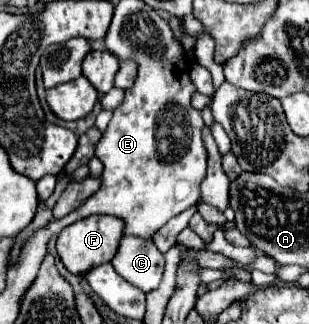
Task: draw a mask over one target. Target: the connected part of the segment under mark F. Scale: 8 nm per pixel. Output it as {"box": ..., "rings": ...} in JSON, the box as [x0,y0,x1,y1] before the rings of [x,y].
{"box":[56,216,124,276],"rings":[[[88,216],[62,230],[62,234],[58,236],[58,242],[56,242],[56,250],[70,274],[84,276],[92,268],[106,264],[114,258],[122,236],[124,236],[124,220],[114,218],[114,216]]]}

